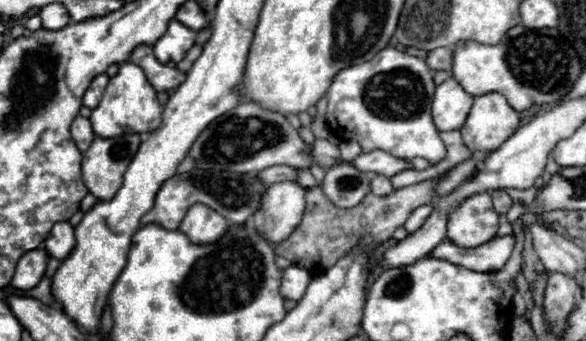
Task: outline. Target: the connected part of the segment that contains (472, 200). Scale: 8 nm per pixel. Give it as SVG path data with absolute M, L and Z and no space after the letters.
M488 192L466 198L448 220L448 240L460 248L476 248L498 232L498 212Z

